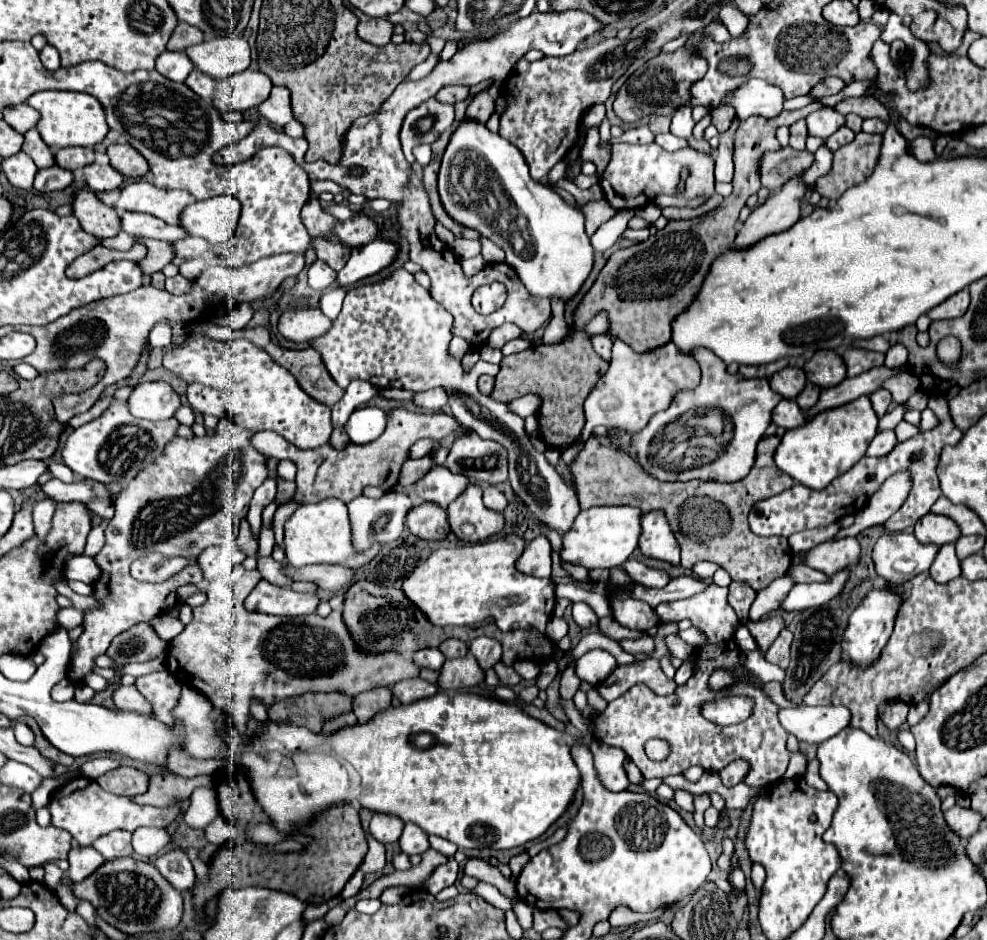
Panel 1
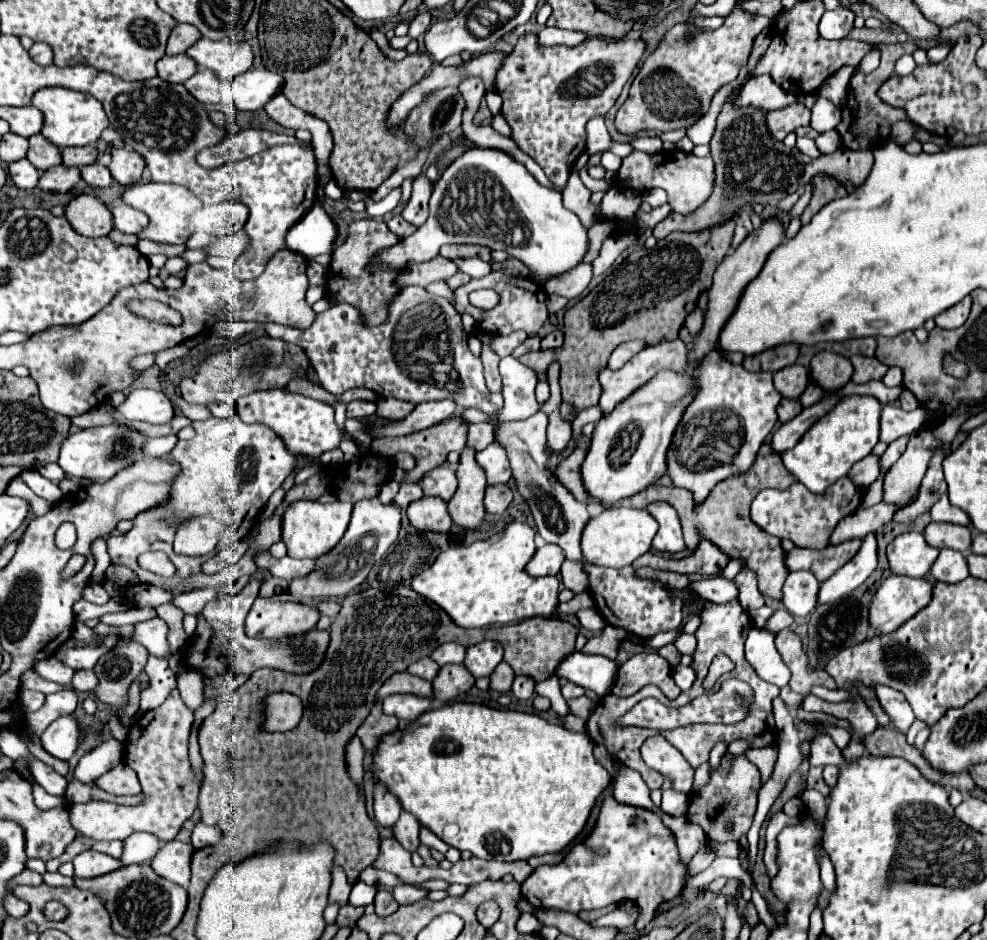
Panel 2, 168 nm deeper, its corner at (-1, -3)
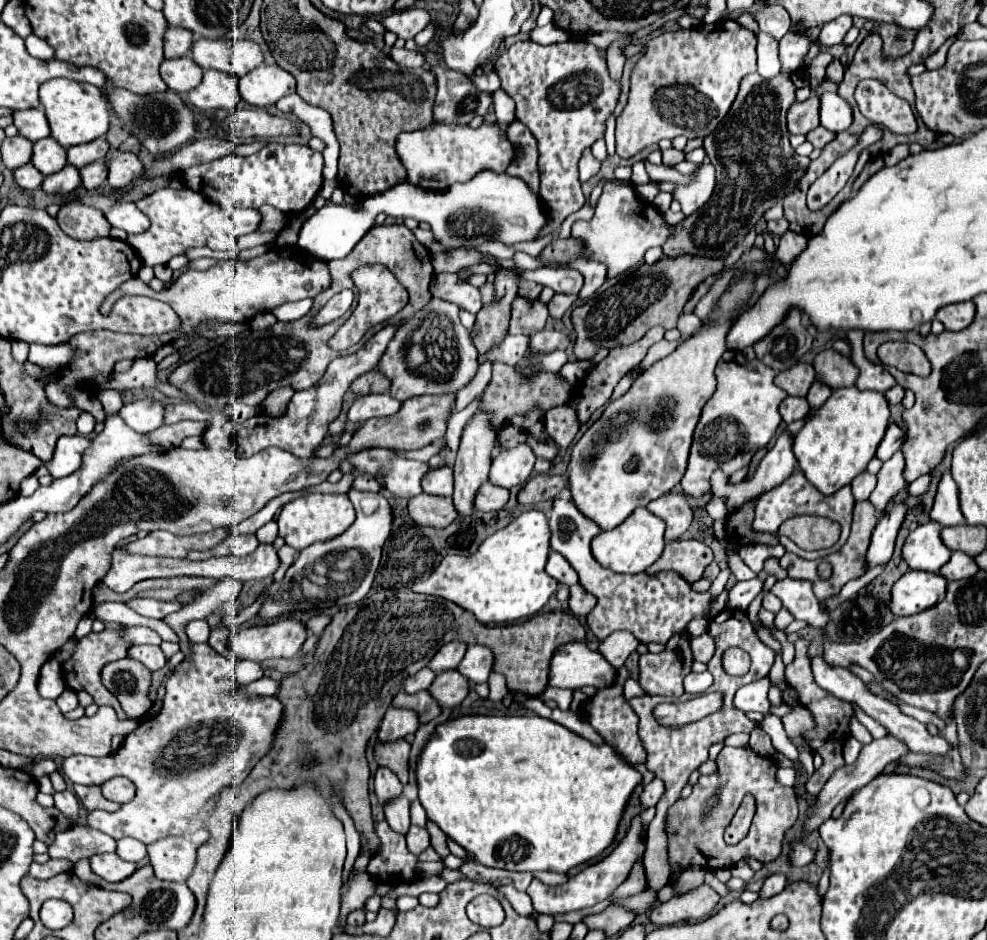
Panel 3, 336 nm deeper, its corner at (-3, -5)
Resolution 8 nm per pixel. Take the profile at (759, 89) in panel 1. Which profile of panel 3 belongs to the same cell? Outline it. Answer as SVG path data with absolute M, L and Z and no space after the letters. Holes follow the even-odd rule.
M758 33L758 73L764 79L780 75L782 63L778 61L778 39L768 33Z

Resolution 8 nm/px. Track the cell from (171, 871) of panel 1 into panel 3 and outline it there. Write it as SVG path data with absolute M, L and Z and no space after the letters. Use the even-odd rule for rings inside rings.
M166 837L148 845L150 863L162 881L186 881L196 863L196 847L184 837Z

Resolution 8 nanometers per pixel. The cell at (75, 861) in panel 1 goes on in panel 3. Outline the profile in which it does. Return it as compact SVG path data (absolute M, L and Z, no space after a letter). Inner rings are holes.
M108 853L108 855L94 855L90 857L90 867L92 871L112 883L118 883L126 877L130 877L136 871L136 863L128 863L122 861L116 853Z

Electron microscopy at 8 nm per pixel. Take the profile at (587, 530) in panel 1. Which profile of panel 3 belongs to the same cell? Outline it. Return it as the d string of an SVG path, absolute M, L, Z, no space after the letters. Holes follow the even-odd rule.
M646 507L634 509L634 513L618 525L618 529L608 529L600 531L598 537L592 541L592 553L594 559L616 573L642 573L646 571L662 553L666 541L664 541L664 521L652 515Z

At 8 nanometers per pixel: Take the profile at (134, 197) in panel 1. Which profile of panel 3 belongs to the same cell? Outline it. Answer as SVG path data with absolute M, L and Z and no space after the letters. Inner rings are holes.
M164 187L164 189L154 191L152 195L146 195L140 201L136 201L136 207L144 215L148 215L150 229L144 231L144 233L128 237L126 243L130 243L130 247L134 247L134 251L140 255L144 265L148 265L148 267L166 265L170 261L170 257L182 255L184 249L206 245L208 231L204 229L204 225L200 221L208 213L204 195L200 195L200 193L192 191L192 189Z

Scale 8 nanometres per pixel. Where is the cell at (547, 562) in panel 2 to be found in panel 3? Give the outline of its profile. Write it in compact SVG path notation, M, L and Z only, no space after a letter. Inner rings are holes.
M550 551L550 557L548 557L548 563L546 563L546 573L550 577L554 577L558 583L564 583L564 585L576 585L578 583L578 573L572 569L572 565L556 551Z

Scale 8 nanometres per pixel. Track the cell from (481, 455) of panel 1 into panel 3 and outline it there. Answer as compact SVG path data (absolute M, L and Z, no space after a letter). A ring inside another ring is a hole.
M526 443L516 445L514 449L498 449L498 455L492 459L490 483L506 489L524 485L532 475L534 461L534 451Z

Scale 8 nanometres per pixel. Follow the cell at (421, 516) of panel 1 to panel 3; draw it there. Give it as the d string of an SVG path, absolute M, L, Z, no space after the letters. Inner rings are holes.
M420 493L408 501L408 513L418 525L434 529L444 529L458 517L452 497L436 497L426 493Z

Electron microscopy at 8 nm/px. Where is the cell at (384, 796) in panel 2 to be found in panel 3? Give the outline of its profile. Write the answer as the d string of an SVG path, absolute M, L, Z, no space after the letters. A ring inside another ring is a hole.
M380 767L374 775L374 793L376 793L380 805L386 805L388 801L392 801L394 797L398 797L402 793L402 783L390 769Z

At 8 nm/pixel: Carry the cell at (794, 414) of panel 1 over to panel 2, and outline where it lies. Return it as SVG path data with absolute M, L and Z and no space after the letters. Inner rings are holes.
M782 399L780 405L778 405L778 419L784 423L784 421L790 421L792 417L796 417L804 407L800 405L798 399Z

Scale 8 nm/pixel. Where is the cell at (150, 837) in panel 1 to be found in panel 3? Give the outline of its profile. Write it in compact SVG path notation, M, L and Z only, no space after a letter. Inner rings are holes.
M120 839L118 841L118 849L116 849L118 857L124 861L132 861L132 863L140 863L142 859L146 859L146 845L138 839Z

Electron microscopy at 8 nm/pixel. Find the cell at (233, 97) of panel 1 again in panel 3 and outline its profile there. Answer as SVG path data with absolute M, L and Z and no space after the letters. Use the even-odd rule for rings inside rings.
M260 65L240 79L240 95L252 107L274 105L280 97L296 89L296 79L278 65Z

